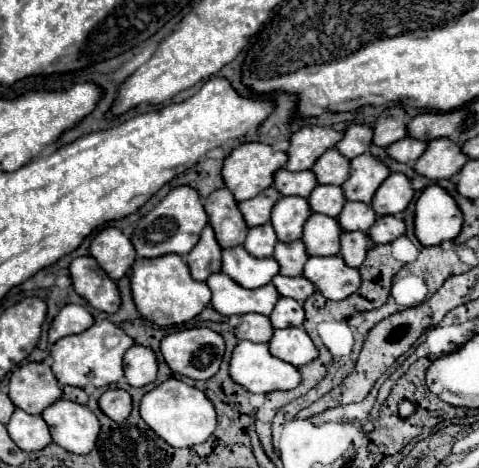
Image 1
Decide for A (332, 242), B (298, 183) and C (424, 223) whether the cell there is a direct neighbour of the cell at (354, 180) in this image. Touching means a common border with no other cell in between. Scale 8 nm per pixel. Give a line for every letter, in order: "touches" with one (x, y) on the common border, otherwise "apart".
A: apart
B: apart
C: apart

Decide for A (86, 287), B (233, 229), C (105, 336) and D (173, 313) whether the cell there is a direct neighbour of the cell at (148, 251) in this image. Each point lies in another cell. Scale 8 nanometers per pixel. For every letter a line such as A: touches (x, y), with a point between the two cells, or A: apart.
A: apart
B: touches (205, 211)
C: apart
D: touches (161, 255)

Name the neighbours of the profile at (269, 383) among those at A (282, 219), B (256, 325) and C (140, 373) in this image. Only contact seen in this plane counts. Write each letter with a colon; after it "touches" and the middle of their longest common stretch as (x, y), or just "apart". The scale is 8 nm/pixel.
A: apart
B: touches (254, 342)
C: apart

